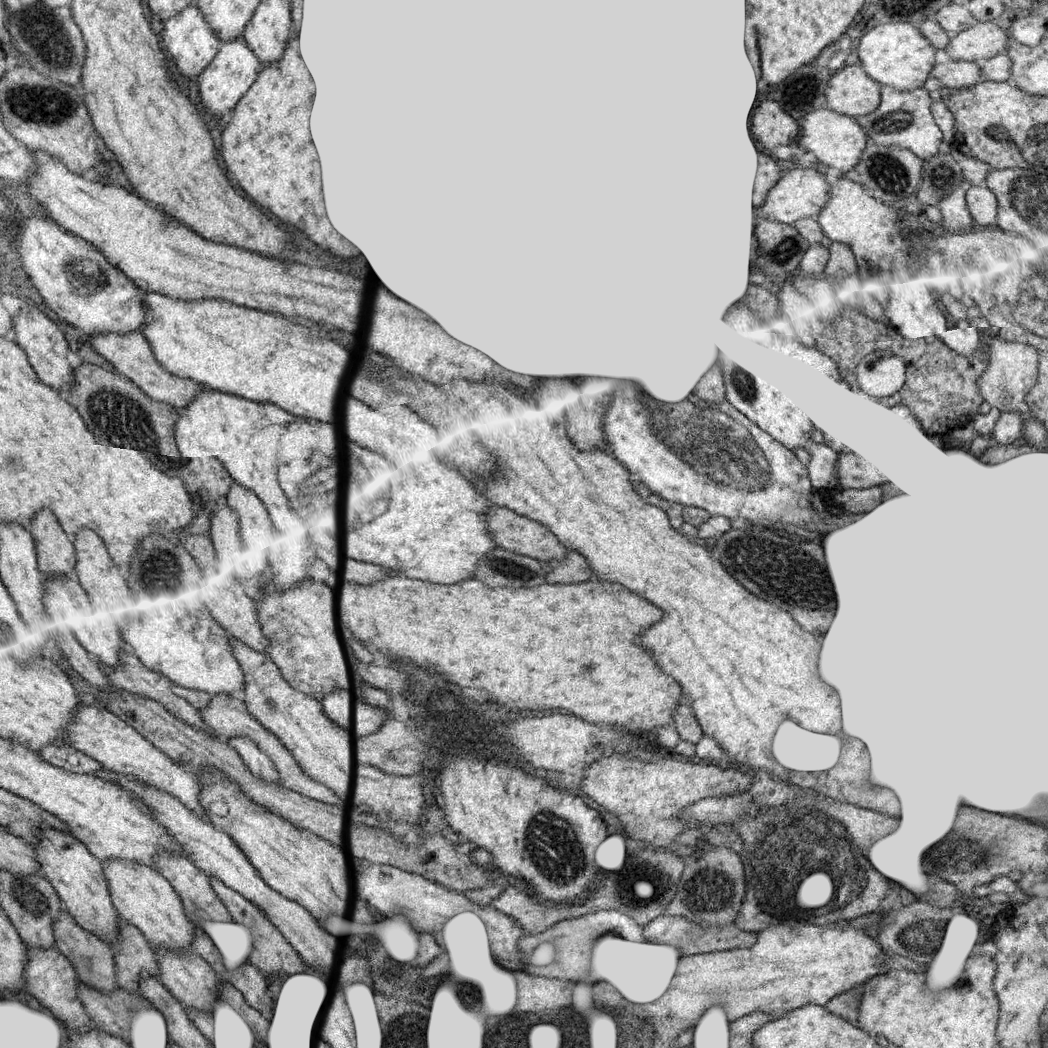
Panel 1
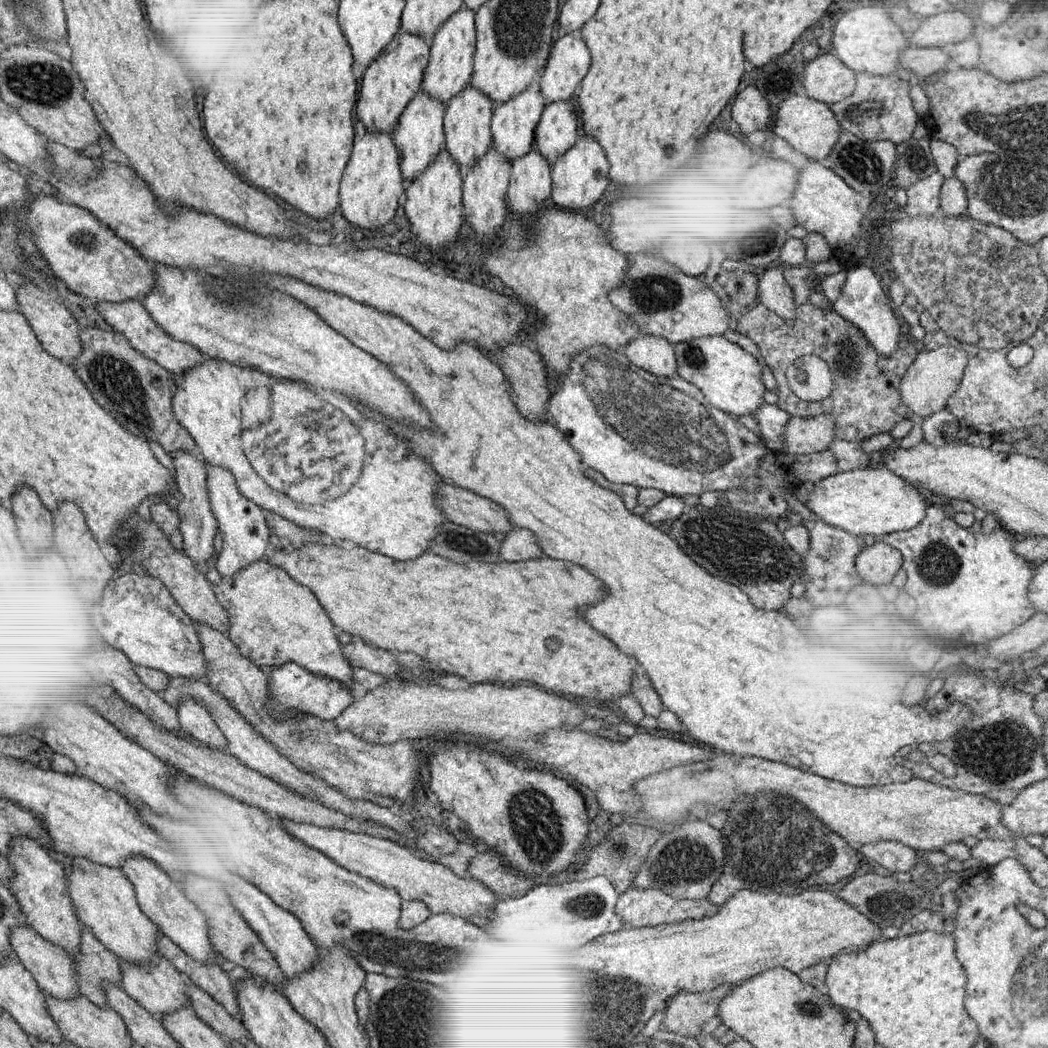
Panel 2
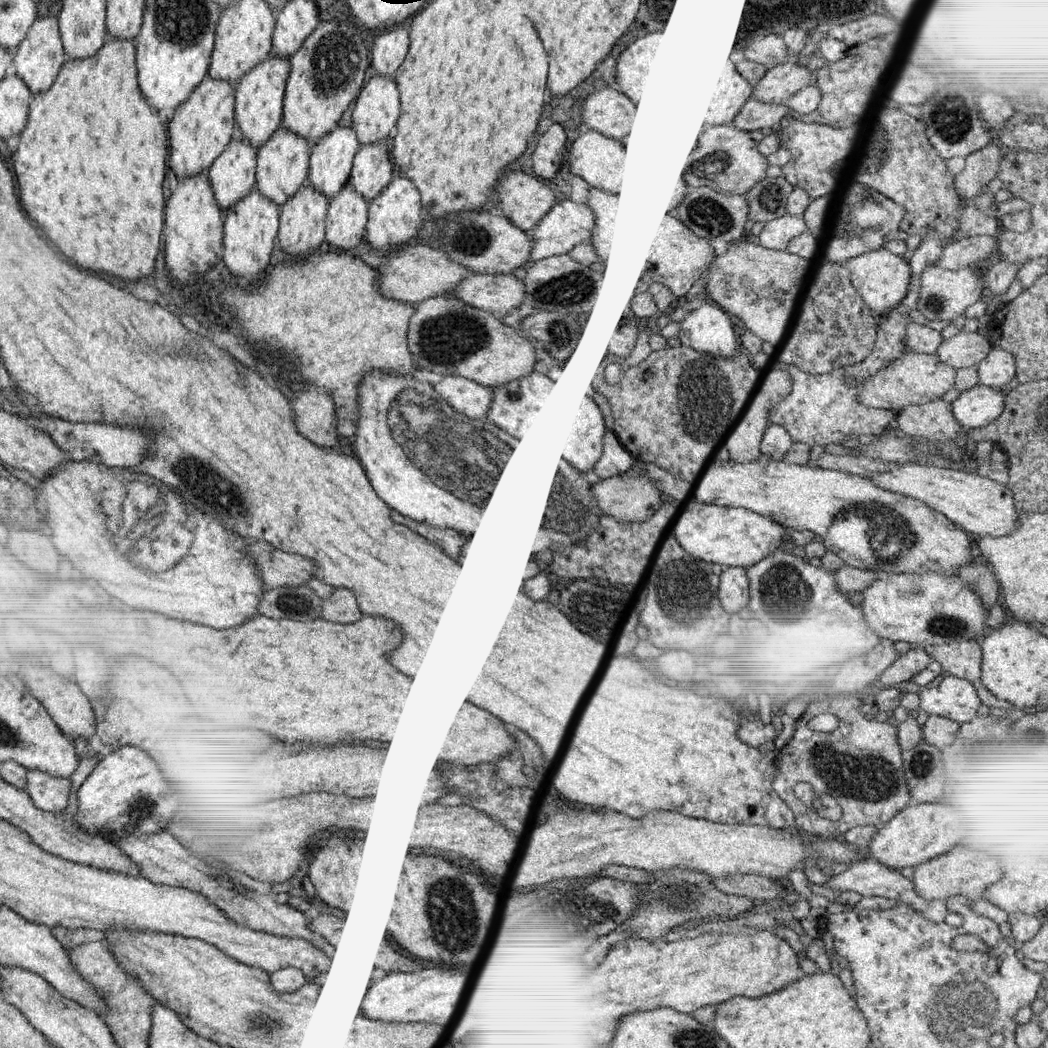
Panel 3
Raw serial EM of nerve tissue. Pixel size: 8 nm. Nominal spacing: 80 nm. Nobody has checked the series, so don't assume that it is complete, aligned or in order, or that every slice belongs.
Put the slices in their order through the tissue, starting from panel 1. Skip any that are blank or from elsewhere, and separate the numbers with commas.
1, 2, 3

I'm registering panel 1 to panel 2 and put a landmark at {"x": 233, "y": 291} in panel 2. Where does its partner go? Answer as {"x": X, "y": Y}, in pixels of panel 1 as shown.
{"x": 249, "y": 327}

